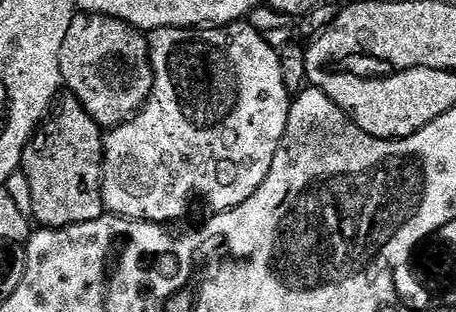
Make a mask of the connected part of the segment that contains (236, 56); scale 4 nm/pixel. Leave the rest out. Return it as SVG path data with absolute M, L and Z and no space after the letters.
M239 21L237 23L228 23L225 25L210 25L205 29L187 29L185 27L161 27L155 31L149 32L148 38L150 41L150 60L152 61L152 69L154 70L154 88L148 97L148 101L143 105L142 110L134 116L133 119L122 123L120 126L113 128L105 136L104 139L104 170L102 172L102 205L103 208L111 215L121 215L124 219L140 219L143 223L160 223L163 225L170 225L173 219L182 219L186 215L186 210L190 207L190 202L193 201L197 195L206 194L210 211L217 213L220 211L230 211L234 207L244 205L244 201L248 201L248 197L252 197L252 193L256 193L256 189L260 189L260 185L264 181L264 177L268 177L268 169L272 169L272 161L276 157L276 153L282 144L284 137L284 129L288 125L288 113L290 112L290 104L292 102L292 92L284 85L284 73L280 73L280 57L276 47L273 47L260 32L254 27L249 27L249 22Z

